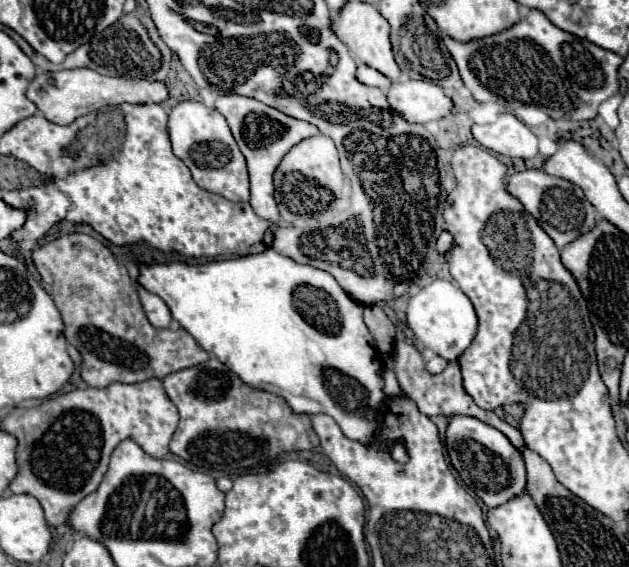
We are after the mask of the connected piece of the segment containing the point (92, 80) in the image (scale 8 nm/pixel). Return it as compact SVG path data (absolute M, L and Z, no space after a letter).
M75 68L75 70L59 70L59 72L43 72L39 70L35 80L29 84L27 92L29 100L37 104L37 108L45 114L47 120L55 124L71 124L79 116L85 116L103 106L117 106L123 102L129 104L151 104L151 102L165 102L169 98L169 86L161 80L149 78L121 78L121 76L103 76L93 72L91 68Z

